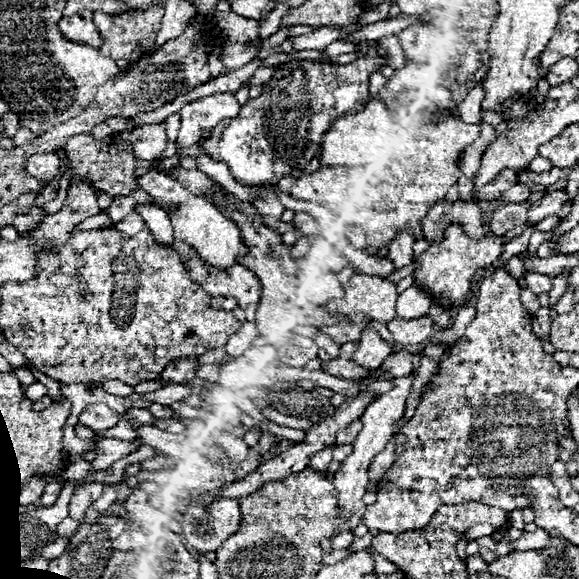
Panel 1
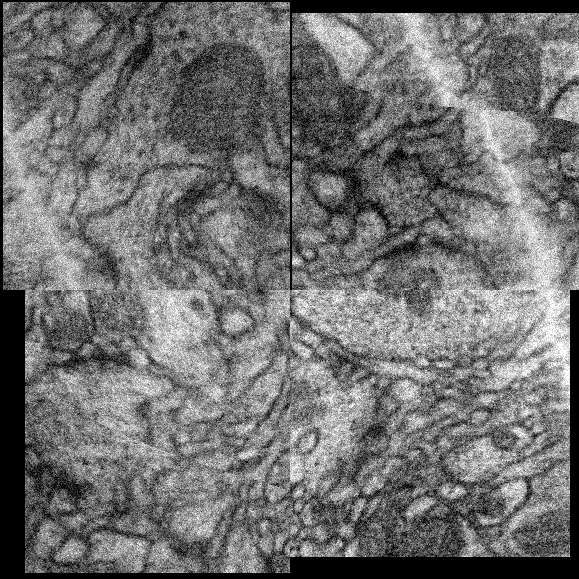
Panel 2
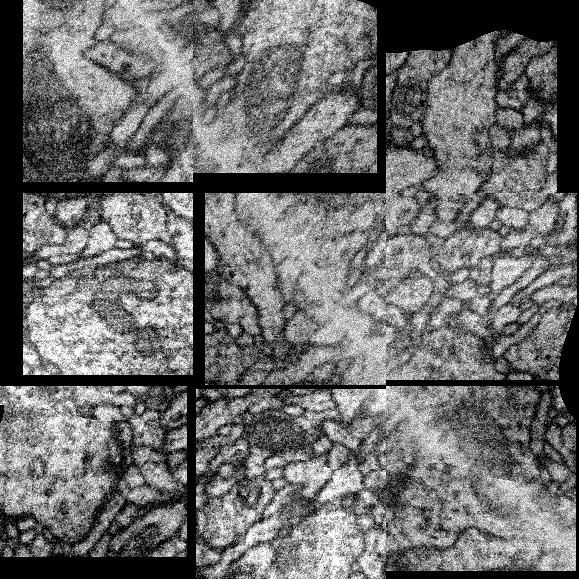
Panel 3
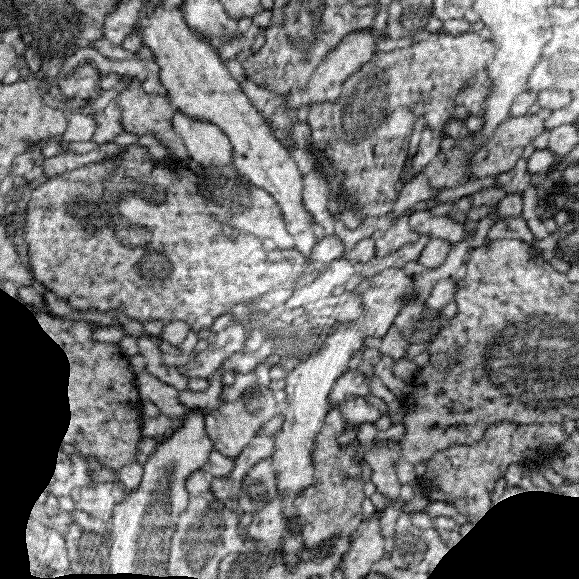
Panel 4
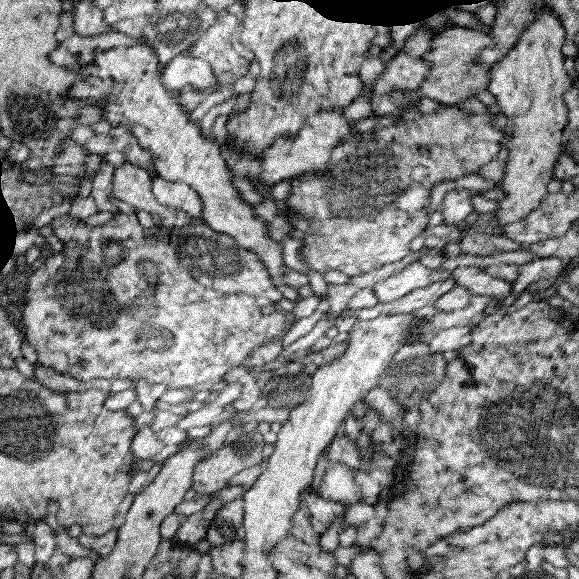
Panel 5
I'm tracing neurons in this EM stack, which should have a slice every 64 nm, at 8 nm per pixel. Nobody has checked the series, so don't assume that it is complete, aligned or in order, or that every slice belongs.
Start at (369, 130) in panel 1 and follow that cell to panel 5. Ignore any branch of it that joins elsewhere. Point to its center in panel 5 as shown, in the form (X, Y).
(309, 152)

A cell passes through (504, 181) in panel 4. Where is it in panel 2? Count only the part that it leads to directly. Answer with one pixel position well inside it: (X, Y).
(257, 490)

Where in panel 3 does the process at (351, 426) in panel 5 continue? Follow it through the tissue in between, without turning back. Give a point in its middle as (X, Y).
(337, 457)

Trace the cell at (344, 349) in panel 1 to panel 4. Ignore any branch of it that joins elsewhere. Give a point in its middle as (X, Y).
(351, 311)

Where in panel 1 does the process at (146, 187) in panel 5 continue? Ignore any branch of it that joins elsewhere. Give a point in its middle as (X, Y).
(109, 163)

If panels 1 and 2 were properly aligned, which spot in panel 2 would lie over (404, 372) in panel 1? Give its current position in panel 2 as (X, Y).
(118, 44)

